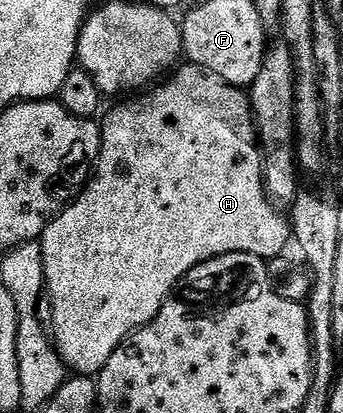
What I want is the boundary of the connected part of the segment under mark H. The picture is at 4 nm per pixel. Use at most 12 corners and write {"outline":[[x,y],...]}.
{"outline":[[183,63],[102,118],[41,238],[94,378],[175,284],[292,240],[240,86]]}

